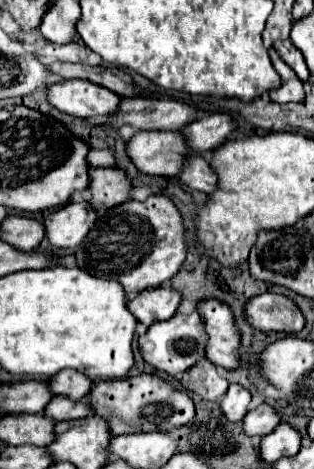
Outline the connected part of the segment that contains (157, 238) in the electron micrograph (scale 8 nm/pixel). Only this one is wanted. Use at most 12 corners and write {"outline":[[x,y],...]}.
{"outline":[[168,195],[100,213],[76,265],[126,293],[170,281],[186,227]]}

